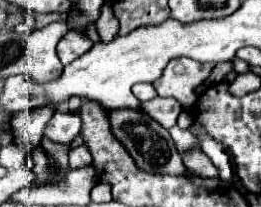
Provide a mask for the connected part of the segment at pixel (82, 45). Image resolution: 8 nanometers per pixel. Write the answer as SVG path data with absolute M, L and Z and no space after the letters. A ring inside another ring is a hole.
M66 32L58 42L58 58L66 66L66 64L74 62L78 56L86 54L92 46L94 46L94 42L86 34L82 34L82 32Z

